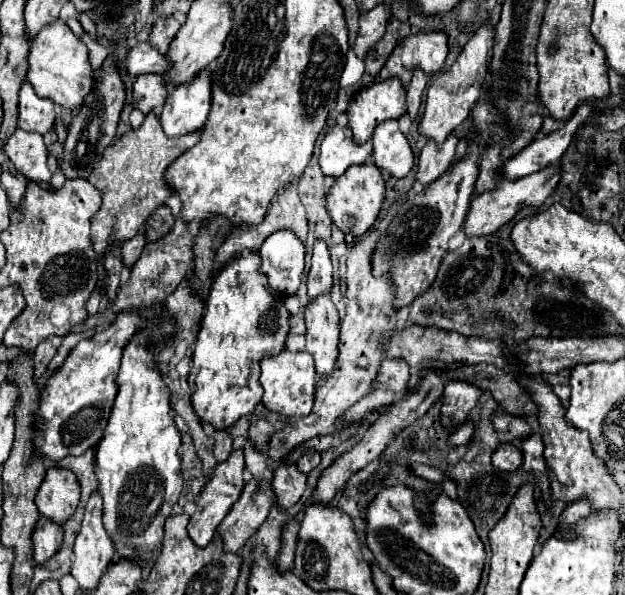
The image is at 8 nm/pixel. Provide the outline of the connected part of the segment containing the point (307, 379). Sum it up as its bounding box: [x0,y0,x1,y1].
[260,350,316,416]

